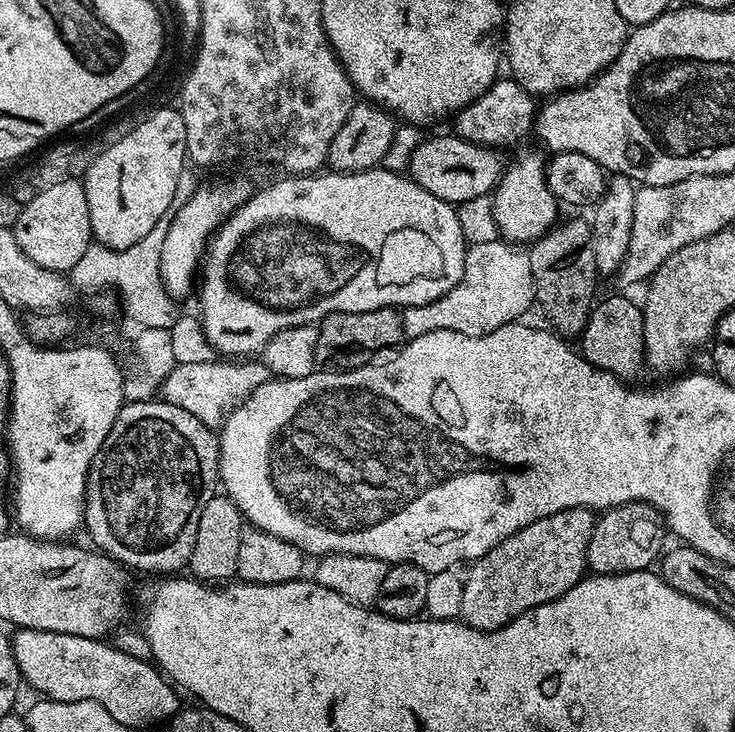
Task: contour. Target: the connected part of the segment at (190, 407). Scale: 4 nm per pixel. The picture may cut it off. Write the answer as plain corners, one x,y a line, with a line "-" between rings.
223,360
177,364
161,385
161,397
168,404
181,406
210,429
217,429
227,415
244,403
254,388
272,378
272,373
261,360

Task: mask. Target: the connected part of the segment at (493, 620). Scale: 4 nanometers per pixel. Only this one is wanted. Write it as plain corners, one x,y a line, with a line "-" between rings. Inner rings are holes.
567,508
558,514
546,514
546,518
538,518
530,522
522,530
510,534
494,550
490,550
481,560
475,561
472,568
463,577
462,606
459,619
483,632
493,632
506,626
523,612
542,606
551,600
557,600
566,590
570,590
579,580
584,579
588,568
588,547
594,534
597,513
590,508

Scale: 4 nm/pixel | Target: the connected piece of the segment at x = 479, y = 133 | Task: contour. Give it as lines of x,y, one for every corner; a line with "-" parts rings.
511,78
497,79
495,84
488,87
484,96
467,105
454,117
455,135
472,144
482,144
485,148
505,150
511,144
524,140
534,128
534,113
538,104
531,92

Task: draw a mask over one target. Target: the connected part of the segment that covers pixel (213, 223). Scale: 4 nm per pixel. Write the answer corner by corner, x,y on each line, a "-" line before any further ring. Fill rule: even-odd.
238,182
216,186
201,185
192,198
171,217
161,256
161,276
166,291
175,300
183,300
196,286
196,277
212,236
252,195
252,190

